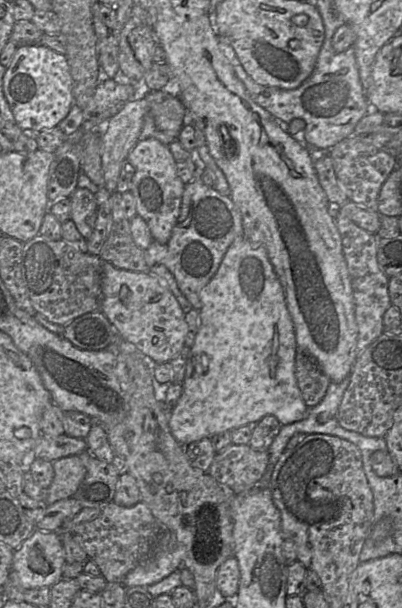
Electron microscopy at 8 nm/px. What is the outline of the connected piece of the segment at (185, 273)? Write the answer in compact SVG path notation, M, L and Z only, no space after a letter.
M176 139L168 145L176 162L192 159L195 163L195 177L185 184L178 220L166 244L154 240L145 251L148 268L162 264L173 274L177 285L190 302L193 309L200 310L200 290L217 272L229 246L244 235L242 217L231 197L220 194L213 187L205 185L201 174L205 164L200 159L196 148L192 151L184 149Z

